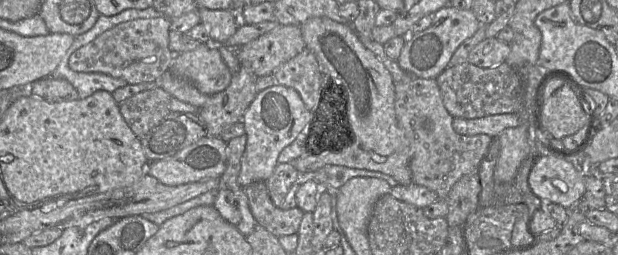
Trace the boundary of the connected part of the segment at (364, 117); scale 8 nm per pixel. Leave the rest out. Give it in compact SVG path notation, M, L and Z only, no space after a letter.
M325 16L311 17L300 25L300 30L306 49L314 54L320 66L321 73L328 74L337 85L342 85L347 90L348 118L350 133L352 133L352 147L348 148L347 143L341 152L325 151L319 155L304 154L291 164L301 174L314 172L328 165L338 165L348 168L378 171L390 175L400 185L407 186L411 184L411 145L397 123L395 113L395 87L391 73L375 54L363 45L356 31L348 23L339 23Z

